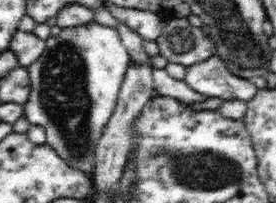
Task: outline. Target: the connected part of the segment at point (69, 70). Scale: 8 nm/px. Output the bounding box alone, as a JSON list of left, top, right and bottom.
[24,20,132,175]

